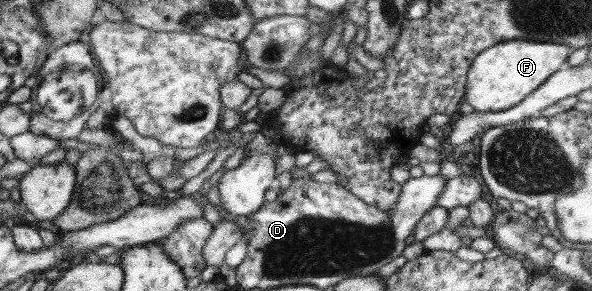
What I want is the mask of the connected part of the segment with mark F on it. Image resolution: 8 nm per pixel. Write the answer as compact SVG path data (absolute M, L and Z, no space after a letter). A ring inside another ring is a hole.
M519 40L503 41L484 49L470 65L465 101L481 113L501 113L512 109L537 91L550 75L564 67L573 50L567 45Z

